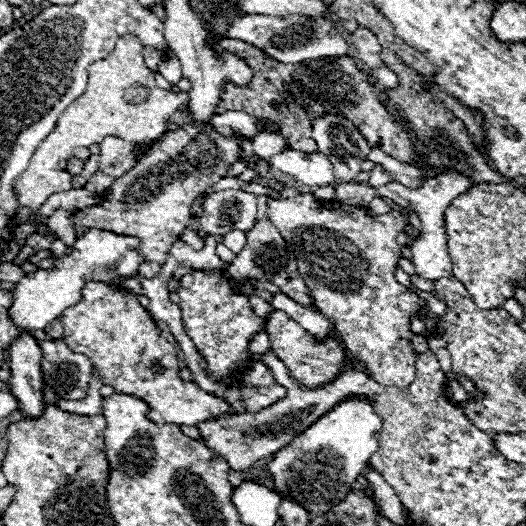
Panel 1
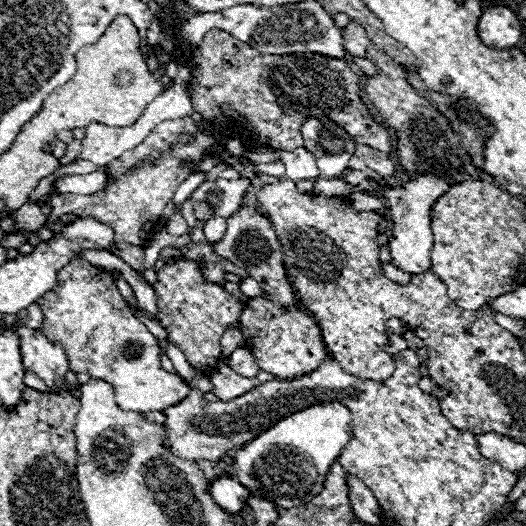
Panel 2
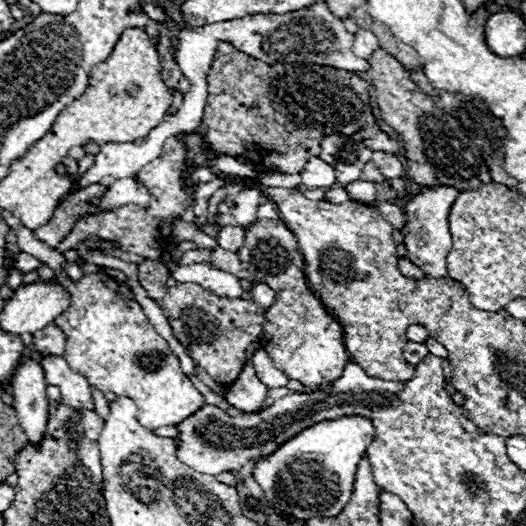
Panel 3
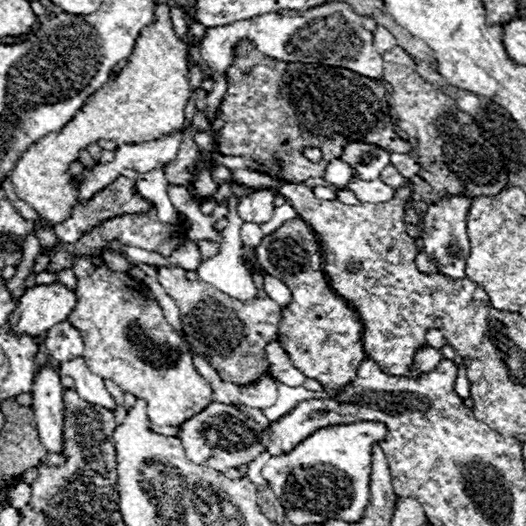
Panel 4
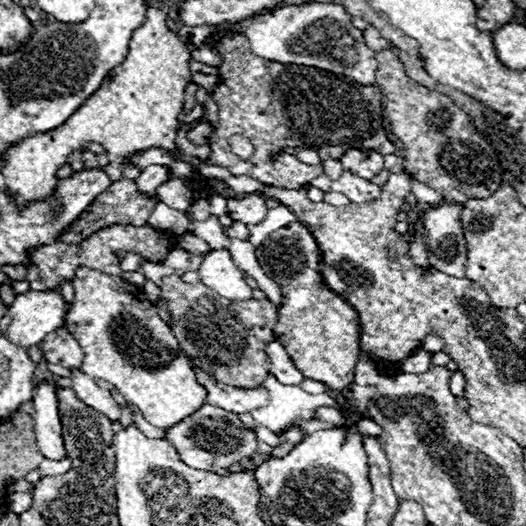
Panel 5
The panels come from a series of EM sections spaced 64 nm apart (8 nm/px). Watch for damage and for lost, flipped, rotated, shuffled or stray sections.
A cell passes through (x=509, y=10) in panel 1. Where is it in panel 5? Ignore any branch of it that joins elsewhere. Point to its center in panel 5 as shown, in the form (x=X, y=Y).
(x=515, y=46)

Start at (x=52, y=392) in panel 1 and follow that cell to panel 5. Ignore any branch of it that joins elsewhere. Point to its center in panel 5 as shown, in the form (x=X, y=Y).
(x=87, y=390)

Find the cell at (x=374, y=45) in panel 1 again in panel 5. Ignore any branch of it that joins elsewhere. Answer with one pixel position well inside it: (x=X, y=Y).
(x=375, y=41)

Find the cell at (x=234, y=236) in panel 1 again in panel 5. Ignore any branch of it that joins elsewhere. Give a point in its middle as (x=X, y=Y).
(x=237, y=230)

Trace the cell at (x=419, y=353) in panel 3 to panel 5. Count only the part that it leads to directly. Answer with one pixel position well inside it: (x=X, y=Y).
(x=419, y=362)

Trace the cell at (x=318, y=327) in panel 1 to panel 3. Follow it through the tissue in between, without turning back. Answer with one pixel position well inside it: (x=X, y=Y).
(x=261, y=293)

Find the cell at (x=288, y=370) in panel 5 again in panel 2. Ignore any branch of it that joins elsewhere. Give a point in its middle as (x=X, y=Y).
(x=242, y=362)

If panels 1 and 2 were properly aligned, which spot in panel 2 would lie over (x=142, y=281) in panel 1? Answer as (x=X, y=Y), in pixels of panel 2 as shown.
(x=123, y=266)

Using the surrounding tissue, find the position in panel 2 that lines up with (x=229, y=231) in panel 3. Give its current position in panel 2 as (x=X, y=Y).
(x=211, y=219)

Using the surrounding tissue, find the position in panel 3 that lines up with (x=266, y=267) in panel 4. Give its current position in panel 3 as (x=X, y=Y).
(x=248, y=268)

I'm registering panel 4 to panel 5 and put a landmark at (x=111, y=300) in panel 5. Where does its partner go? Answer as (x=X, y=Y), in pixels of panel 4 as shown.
(x=114, y=297)

